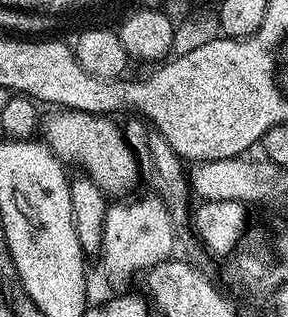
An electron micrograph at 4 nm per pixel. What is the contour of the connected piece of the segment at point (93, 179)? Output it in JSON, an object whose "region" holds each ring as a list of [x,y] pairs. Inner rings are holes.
{"region":[[[63,107],[52,113],[45,144],[63,166],[75,165],[83,169],[88,180],[110,199],[125,198],[122,197],[125,193],[137,187],[139,158],[120,125],[118,129],[114,122],[117,120],[100,113],[85,113],[80,109]]]}

